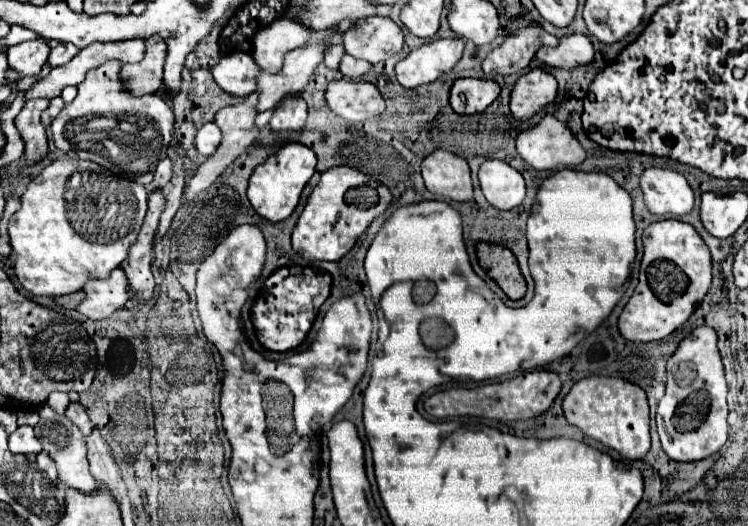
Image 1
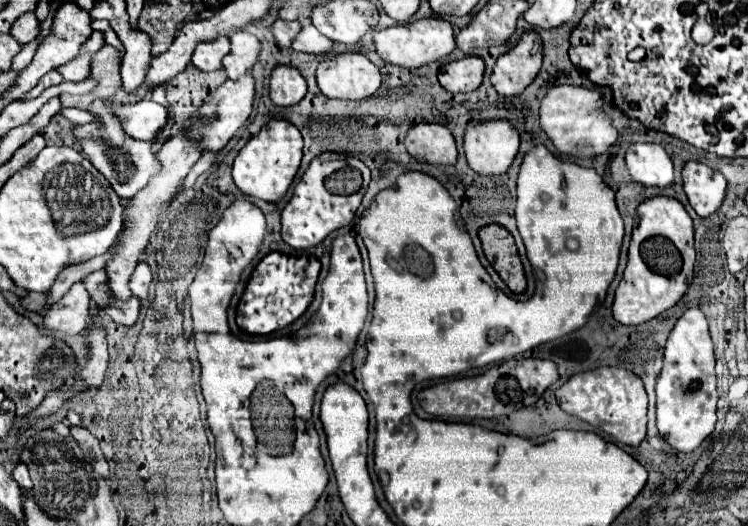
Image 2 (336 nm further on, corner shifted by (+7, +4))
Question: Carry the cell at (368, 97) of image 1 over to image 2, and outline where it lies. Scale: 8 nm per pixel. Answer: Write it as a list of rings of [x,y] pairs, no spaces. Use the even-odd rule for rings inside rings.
[[[339,53],[317,67],[317,85],[329,99],[367,99],[381,87],[381,73],[363,53]]]

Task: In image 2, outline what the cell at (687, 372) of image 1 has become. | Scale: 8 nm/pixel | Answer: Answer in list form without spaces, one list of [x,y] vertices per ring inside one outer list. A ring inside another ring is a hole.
[[[687,309],[675,323],[669,333],[663,357],[663,369],[657,379],[657,429],[661,437],[677,451],[693,451],[697,449],[715,429],[717,421],[717,387],[715,387],[715,355],[713,341],[709,335],[707,319],[701,309]]]

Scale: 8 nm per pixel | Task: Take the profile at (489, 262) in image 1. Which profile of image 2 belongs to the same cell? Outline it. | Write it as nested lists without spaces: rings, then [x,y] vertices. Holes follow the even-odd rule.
[[[493,223],[479,229],[479,239],[487,259],[493,263],[505,285],[513,293],[523,293],[527,287],[527,279],[511,233],[505,227]]]

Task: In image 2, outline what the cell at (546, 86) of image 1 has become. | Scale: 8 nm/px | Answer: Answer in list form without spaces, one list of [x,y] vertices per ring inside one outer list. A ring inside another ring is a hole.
[[[537,31],[523,33],[517,45],[499,55],[493,67],[491,83],[497,89],[497,93],[505,97],[521,95],[541,69],[541,57],[543,57],[541,53],[543,53],[543,41],[539,33]]]

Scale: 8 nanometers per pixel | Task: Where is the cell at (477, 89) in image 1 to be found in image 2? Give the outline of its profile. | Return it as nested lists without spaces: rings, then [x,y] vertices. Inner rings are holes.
[[[463,57],[459,61],[451,61],[441,65],[439,83],[443,89],[459,93],[459,91],[475,91],[483,81],[483,59],[481,57]]]

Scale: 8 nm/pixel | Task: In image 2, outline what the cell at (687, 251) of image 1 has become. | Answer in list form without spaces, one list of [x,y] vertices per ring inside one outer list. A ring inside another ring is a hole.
[[[655,195],[637,207],[637,215],[627,267],[613,303],[613,317],[623,325],[639,325],[671,309],[689,289],[695,265],[693,221],[677,199]]]

